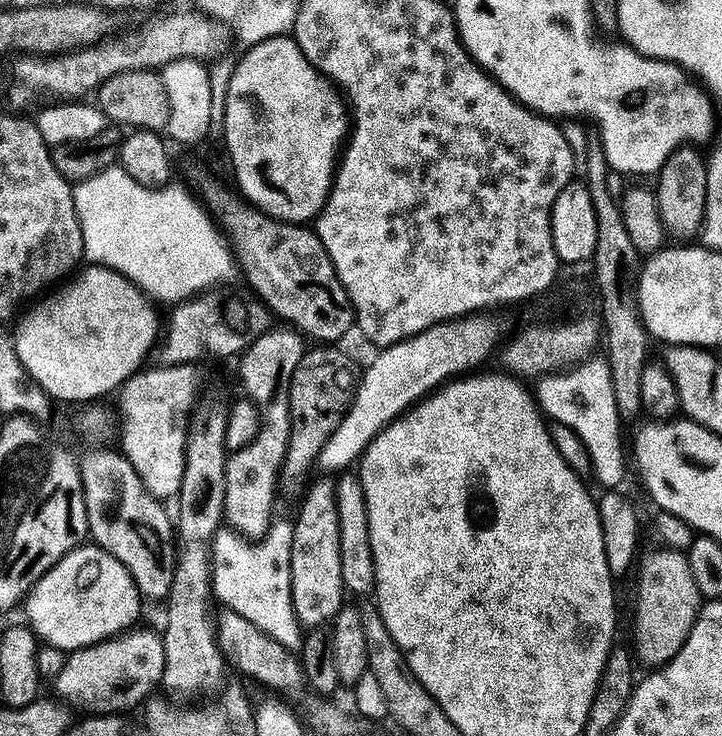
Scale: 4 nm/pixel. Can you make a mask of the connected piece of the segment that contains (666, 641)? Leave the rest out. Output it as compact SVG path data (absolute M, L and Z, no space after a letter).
M659 550L641 561L640 568L640 601L636 604L636 656L648 666L659 666L668 663L678 654L686 642L696 617L700 614L702 597L692 577L687 555L680 550Z

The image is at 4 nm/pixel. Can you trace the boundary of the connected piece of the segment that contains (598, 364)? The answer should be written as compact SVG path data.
M585 359L567 370L561 370L551 377L552 380L552 416L555 423L570 426L588 445L588 454L592 458L591 475L597 476L605 485L605 489L612 490L624 480L624 464L620 459L626 452L620 449L616 441L616 431L620 428L622 413L616 406L616 395L612 385L612 375L607 359Z

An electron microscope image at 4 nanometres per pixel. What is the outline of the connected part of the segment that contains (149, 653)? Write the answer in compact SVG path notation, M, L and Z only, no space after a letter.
M148 628L142 629L141 632L132 631L136 630L110 636L97 644L71 649L67 653L65 665L54 679L57 692L55 695L69 706L75 706L77 709L78 707L85 708L83 711L88 714L128 714L131 708L139 709L163 681L166 654L164 653L164 638L159 631L151 632Z

